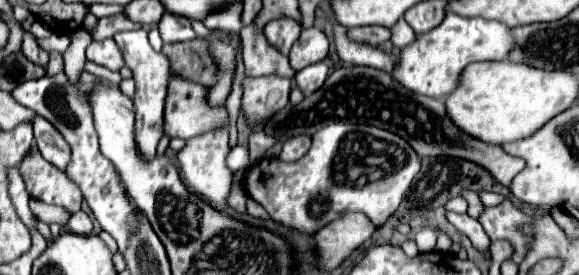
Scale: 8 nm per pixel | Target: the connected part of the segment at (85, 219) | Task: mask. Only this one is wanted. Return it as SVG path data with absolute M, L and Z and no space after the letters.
M79 210L79 212L71 214L71 218L67 222L67 228L73 234L89 234L93 230L93 222L91 222L91 218L83 210Z

